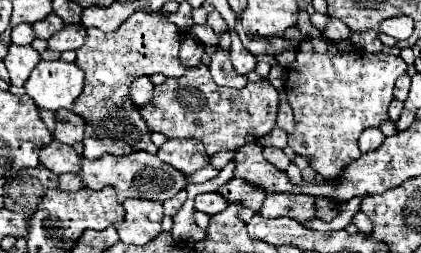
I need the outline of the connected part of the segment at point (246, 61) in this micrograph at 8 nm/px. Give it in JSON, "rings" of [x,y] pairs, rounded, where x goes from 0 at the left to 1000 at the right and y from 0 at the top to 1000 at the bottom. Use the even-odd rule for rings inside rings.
{"rings":[[[546,119],[546,150],[551,150],[546,237],[551,237],[556,277],[561,277],[565,292],[589,292],[589,285],[599,285],[599,277],[608,269],[608,229],[603,229],[603,213],[594,213],[594,206],[575,182],[575,166],[570,166],[570,150],[565,150],[565,134],[561,134],[556,119]]]}

